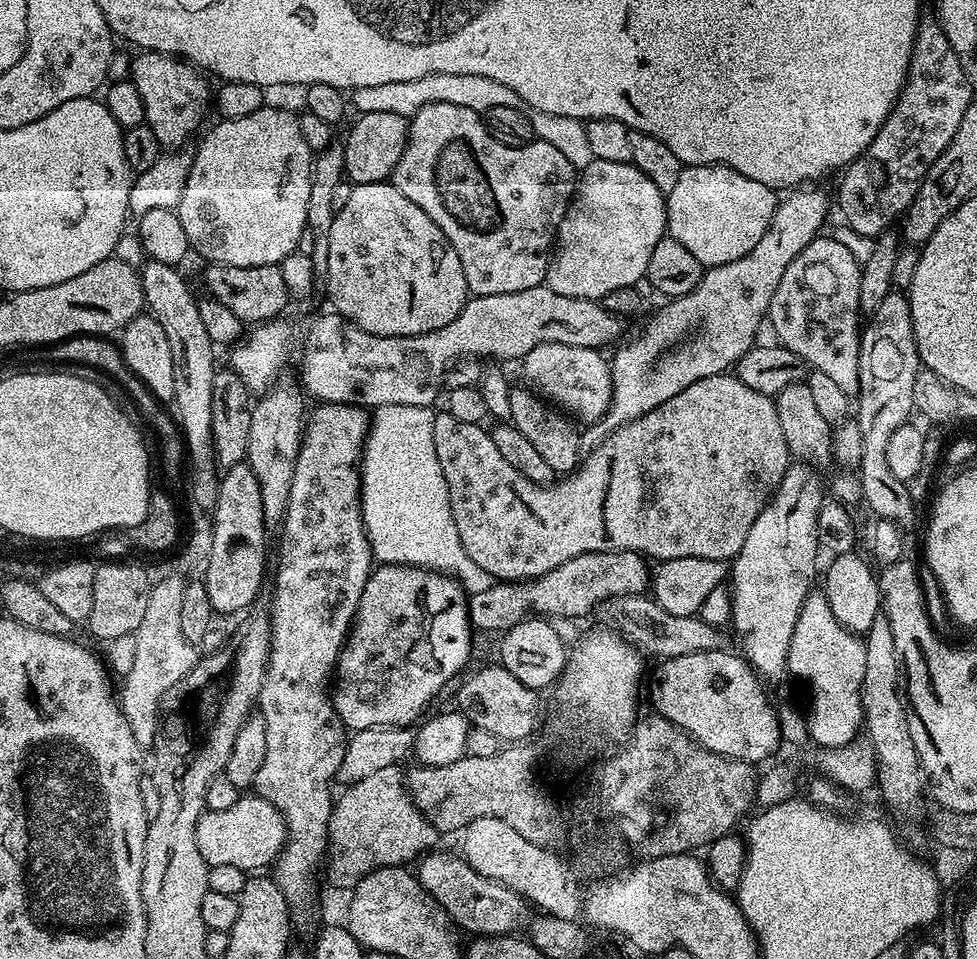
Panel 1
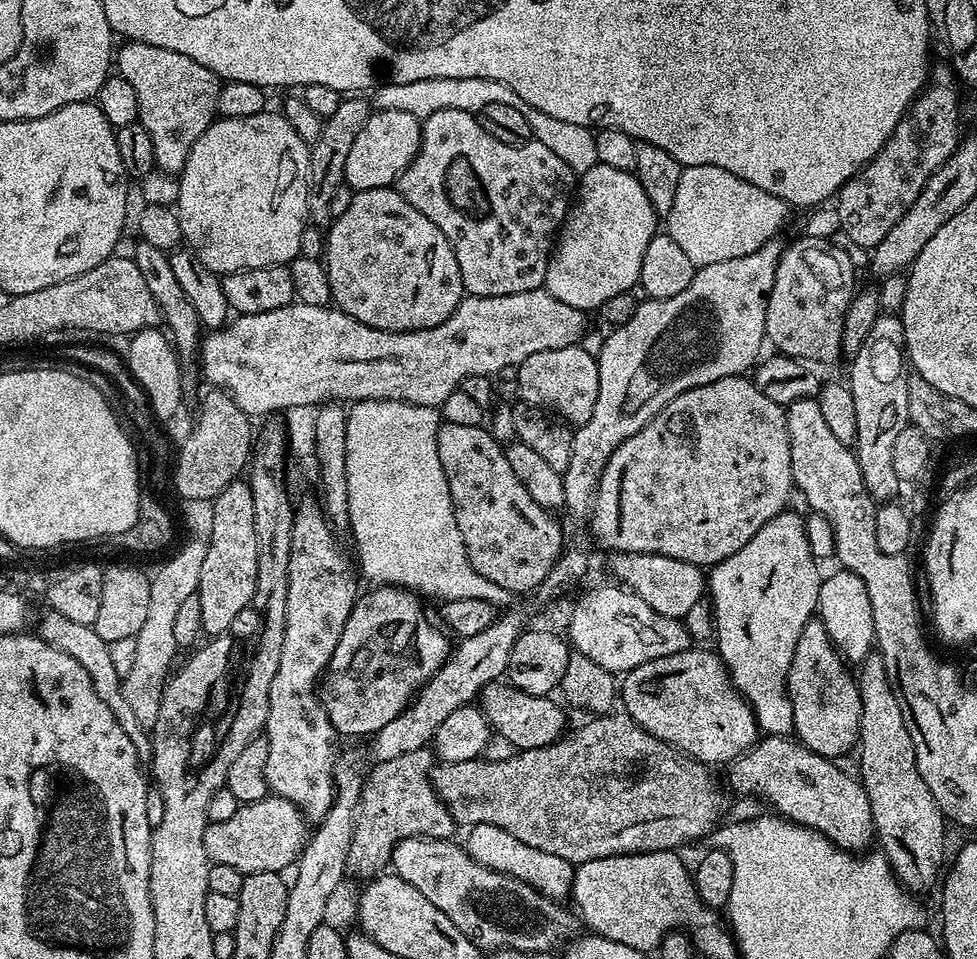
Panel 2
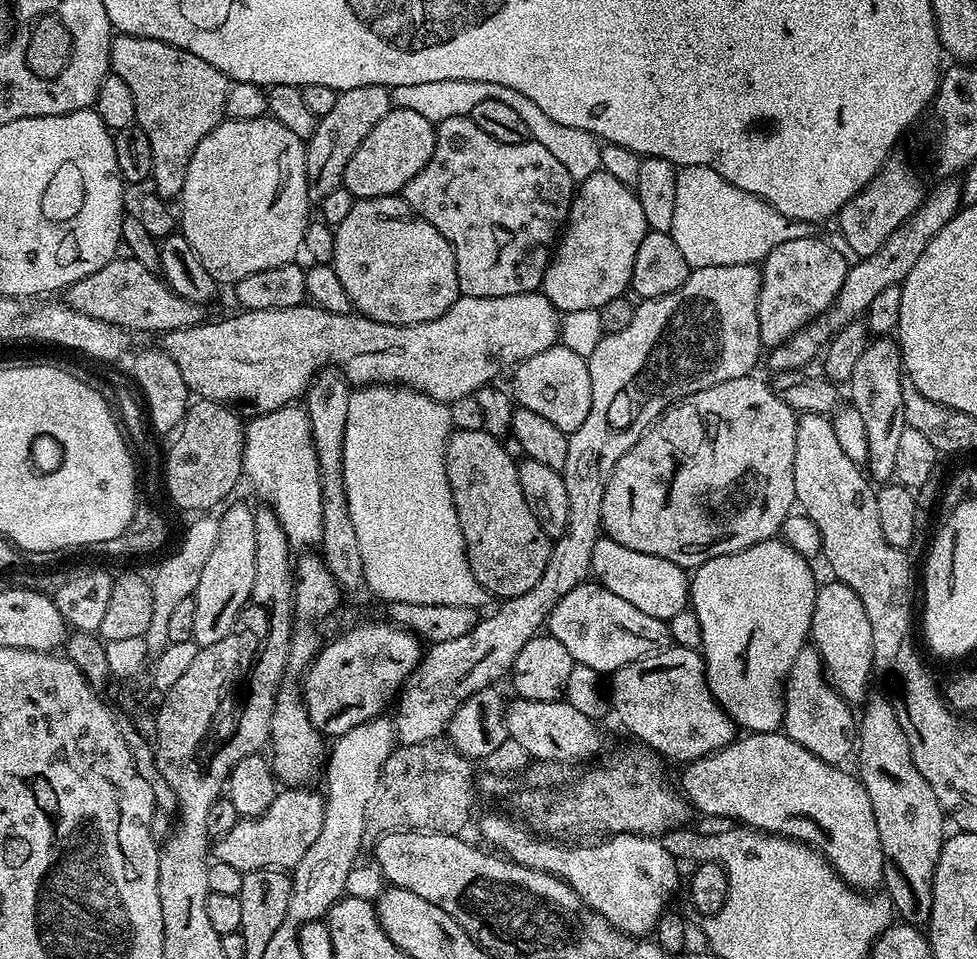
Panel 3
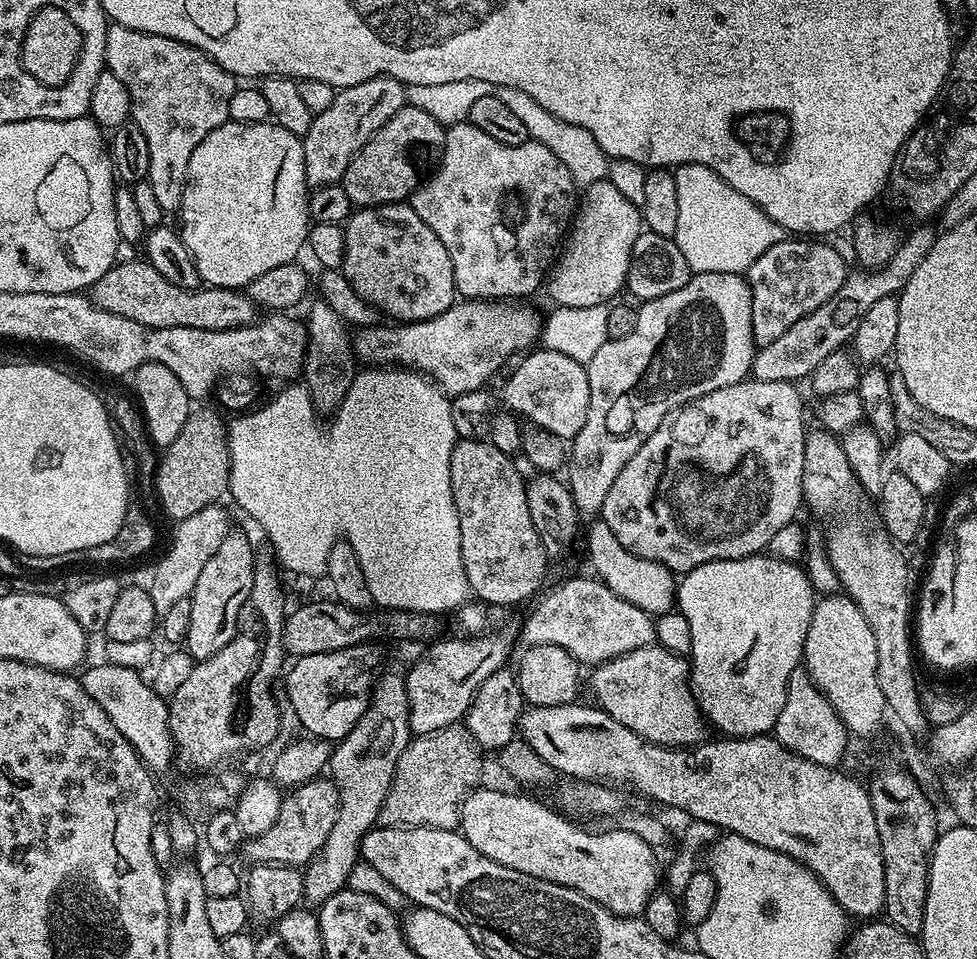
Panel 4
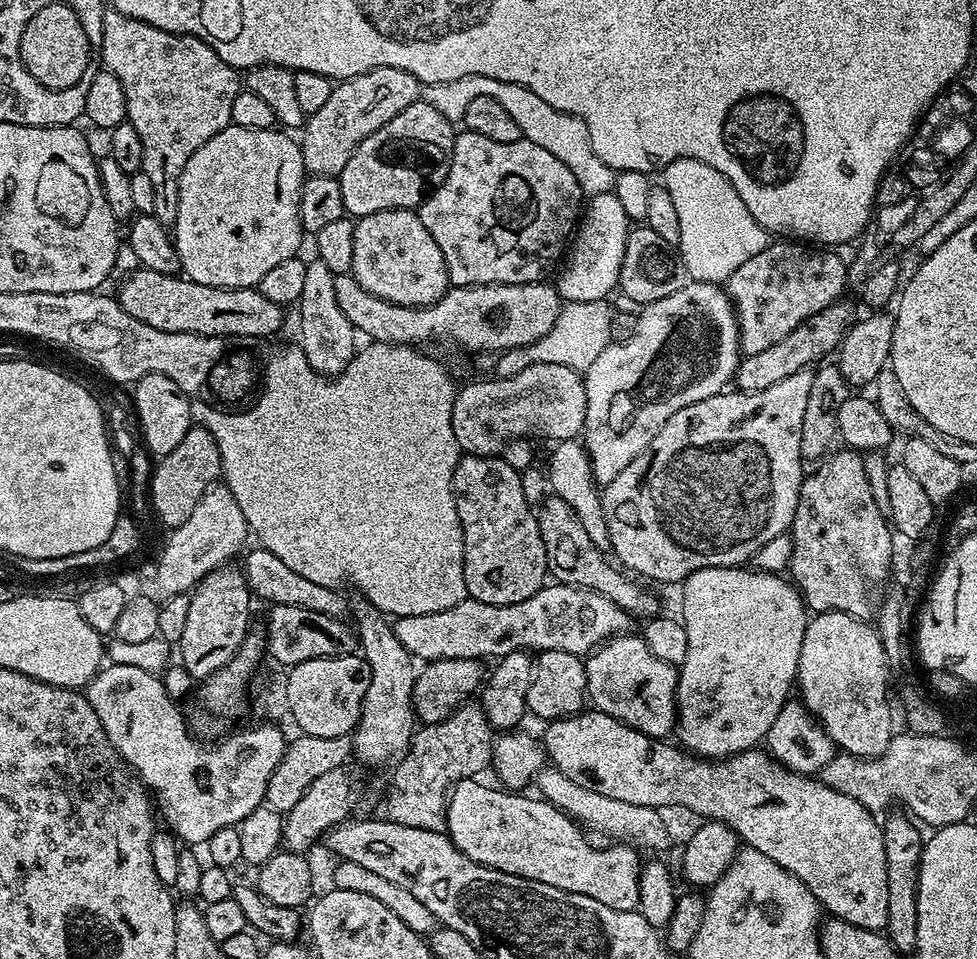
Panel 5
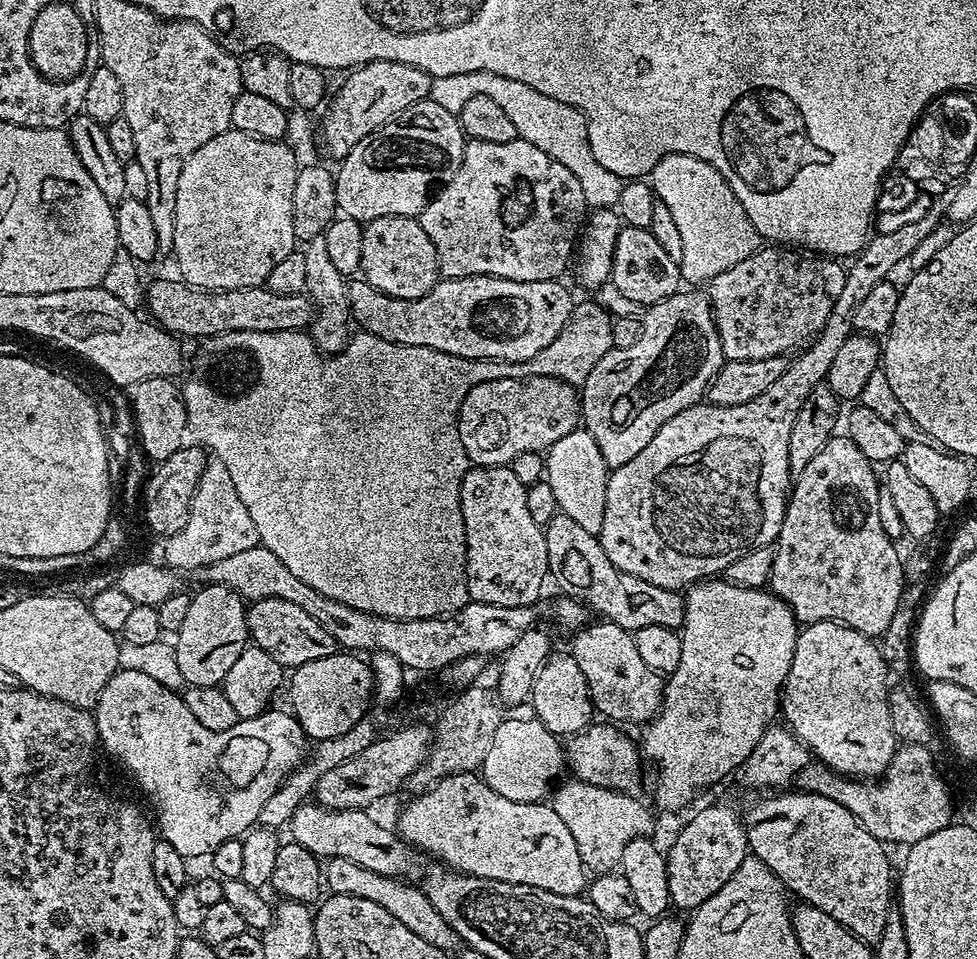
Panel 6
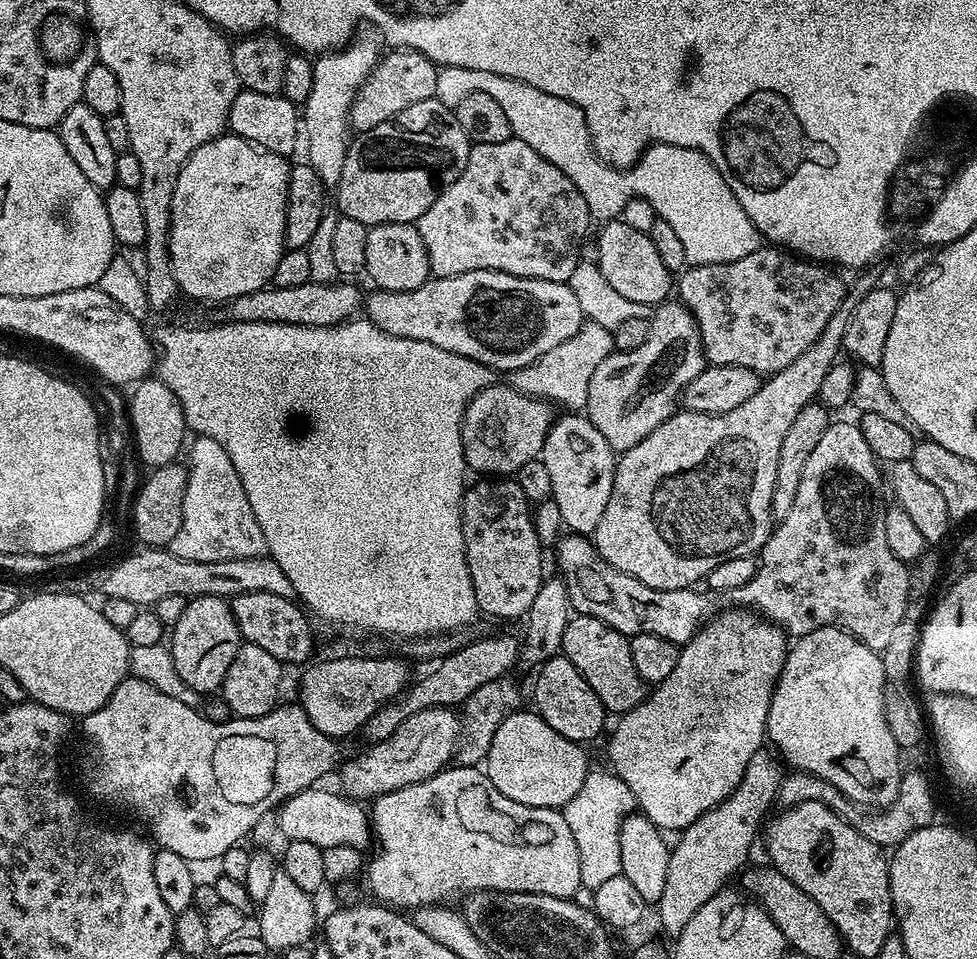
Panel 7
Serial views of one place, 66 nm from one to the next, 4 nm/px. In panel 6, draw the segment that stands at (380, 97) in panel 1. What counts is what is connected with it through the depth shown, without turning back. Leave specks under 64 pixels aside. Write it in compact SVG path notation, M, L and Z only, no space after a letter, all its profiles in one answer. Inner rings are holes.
M489 72L446 74L435 77L430 86L431 100L457 114L462 106L466 106L469 98L474 98L474 94L487 94L514 121L514 130L519 139L538 146L538 150L546 150L546 154L550 154L554 162L562 162L562 166L566 166L566 170L570 170L570 174L578 178L589 209L612 208L616 205L621 178L618 174L610 174L606 166L598 166L598 161L594 159L594 150L590 150L586 118L577 108L566 106L566 102L558 102L558 98L541 94L534 90L534 86L526 86L526 82L514 82L514 78Z

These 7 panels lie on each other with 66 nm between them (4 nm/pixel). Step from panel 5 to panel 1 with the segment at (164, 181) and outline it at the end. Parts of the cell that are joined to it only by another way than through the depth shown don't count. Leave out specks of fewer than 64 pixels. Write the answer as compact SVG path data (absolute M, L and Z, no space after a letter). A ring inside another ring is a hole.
M144 50L139 55L137 60L131 61L130 79L134 86L138 86L138 94L142 94L145 121L150 130L154 130L154 138L158 138L161 149L183 149L180 147L192 135L197 135L196 127L199 126L204 111L210 108L210 88L208 92L208 84L203 80L205 77L187 60L181 60L167 52Z

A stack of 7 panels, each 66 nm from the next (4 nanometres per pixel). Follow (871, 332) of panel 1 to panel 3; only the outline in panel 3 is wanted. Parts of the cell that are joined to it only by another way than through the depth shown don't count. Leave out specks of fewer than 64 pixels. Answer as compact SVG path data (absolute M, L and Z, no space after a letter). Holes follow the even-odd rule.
M876 338L862 350L862 358L858 358L858 366L854 366L854 374L850 381L852 387L851 407L858 410L862 423L866 426L866 446L868 462L866 472L873 481L888 482L896 475L898 462L898 445L902 430L906 427L902 410L902 375L900 363L900 346L892 338Z

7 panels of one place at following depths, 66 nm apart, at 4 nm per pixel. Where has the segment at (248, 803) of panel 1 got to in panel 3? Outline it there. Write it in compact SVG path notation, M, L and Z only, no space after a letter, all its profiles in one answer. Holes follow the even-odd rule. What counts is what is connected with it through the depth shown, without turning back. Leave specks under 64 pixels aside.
M288 786L277 791L274 802L262 815L237 820L234 830L215 841L215 859L243 873L263 868L293 870L322 831L326 800L320 792L312 791L316 790L308 786Z

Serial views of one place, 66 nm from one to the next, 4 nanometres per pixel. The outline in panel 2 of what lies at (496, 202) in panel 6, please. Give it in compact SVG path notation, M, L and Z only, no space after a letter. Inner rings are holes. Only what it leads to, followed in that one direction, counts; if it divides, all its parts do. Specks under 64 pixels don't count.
M438 110L438 114L430 114L423 117L420 130L420 149L416 157L410 162L410 166L400 175L398 181L398 191L414 210L422 210L442 234L450 242L454 254L458 258L458 270L462 270L462 282L464 290L470 296L505 296L506 294L522 294L526 290L543 288L546 278L546 266L552 256L554 241L560 231L560 225L564 222L564 217L568 215L570 201L574 196L574 174L558 154L554 154L546 146L542 146L537 140L529 140L526 144L510 146L506 142L498 142L486 130L482 130L479 119L473 113L462 110Z

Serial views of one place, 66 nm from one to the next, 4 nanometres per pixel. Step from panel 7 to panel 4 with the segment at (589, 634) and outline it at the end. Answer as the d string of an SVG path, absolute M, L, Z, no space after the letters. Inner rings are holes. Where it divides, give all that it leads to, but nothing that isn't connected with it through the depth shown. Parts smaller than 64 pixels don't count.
M649 646L610 658L605 664L595 665L591 672L595 703L614 722L622 722L626 730L634 730L634 734L664 748L691 749L705 739L706 721L692 697L690 664L685 657Z

